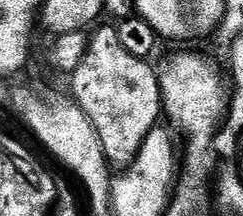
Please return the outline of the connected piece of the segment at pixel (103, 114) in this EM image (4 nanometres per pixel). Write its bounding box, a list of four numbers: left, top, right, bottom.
[69,27,163,168]

